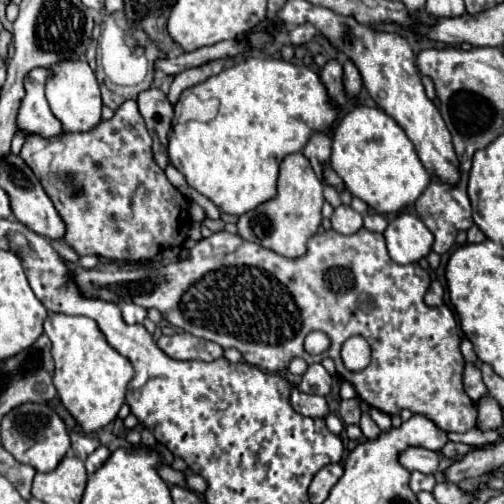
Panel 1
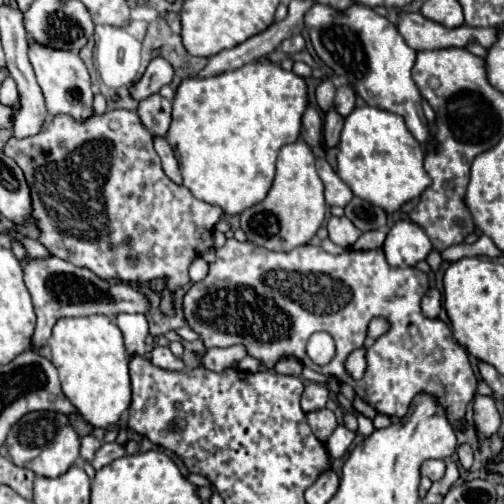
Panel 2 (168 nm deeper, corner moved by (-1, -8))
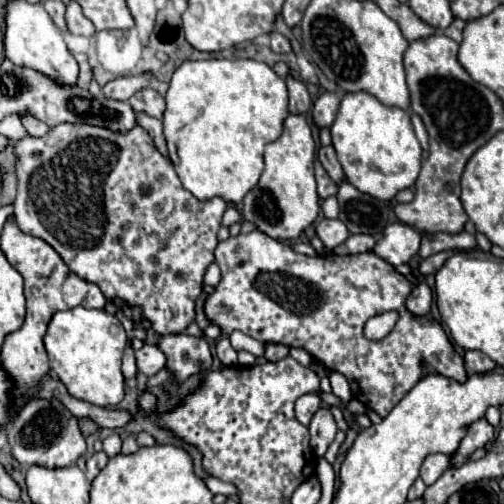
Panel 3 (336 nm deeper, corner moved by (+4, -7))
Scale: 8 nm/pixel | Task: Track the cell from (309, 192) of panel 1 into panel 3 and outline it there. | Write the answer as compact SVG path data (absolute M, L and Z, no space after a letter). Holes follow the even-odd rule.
M289 115L283 127L283 135L265 147L265 171L243 199L243 219L273 239L293 241L313 225L319 213L319 195L313 177L315 141L303 115Z

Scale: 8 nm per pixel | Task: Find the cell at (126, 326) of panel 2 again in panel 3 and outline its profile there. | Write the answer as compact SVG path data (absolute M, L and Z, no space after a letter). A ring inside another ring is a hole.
M127 343L125 347L125 355L123 355L123 375L127 379L131 379L137 373L137 365L135 365L135 349L131 347L131 343Z

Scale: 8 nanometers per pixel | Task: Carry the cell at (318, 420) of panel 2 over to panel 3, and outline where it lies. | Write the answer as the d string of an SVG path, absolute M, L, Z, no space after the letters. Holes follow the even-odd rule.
M323 407L323 409L319 409L313 415L313 419L309 423L309 433L311 433L311 447L313 447L313 451L319 457L323 457L327 447L329 447L329 443L333 441L335 433L337 433L337 425L335 425L335 419L333 419L329 407Z

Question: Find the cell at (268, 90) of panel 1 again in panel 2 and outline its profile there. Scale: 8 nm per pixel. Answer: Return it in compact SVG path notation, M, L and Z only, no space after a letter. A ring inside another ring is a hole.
M250 62L238 70L210 78L184 78L174 96L172 124L168 130L168 140L180 164L184 186L198 200L216 204L230 216L264 200L272 186L278 150L284 144L296 142L300 136L300 120L308 104L306 94L306 82L300 76L270 62Z

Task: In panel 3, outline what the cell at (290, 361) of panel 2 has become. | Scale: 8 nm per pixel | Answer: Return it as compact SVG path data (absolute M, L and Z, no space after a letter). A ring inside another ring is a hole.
M267 345L263 359L269 363L277 363L281 359L285 359L289 355L289 347L287 345Z

